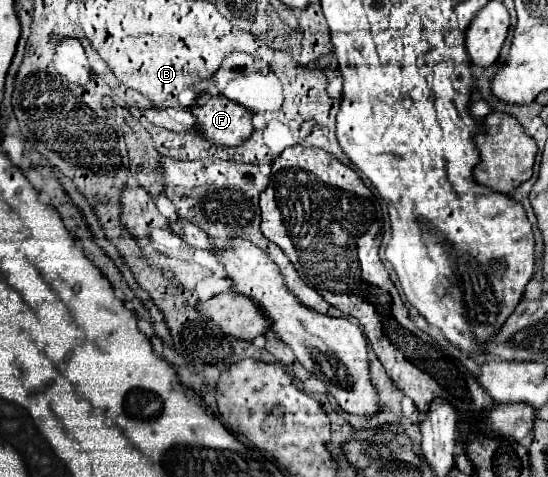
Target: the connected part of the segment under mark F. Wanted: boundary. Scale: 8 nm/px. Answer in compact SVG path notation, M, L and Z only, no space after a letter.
M201 94L191 112L197 118L199 130L215 144L237 146L253 134L253 112L223 94Z

